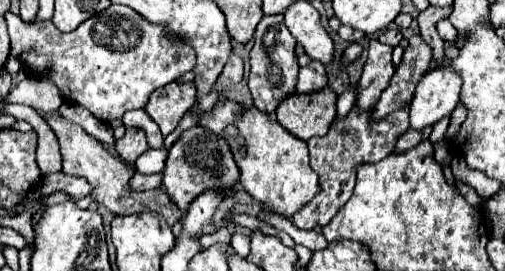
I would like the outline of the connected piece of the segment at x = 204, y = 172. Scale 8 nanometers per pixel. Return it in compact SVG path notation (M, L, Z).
M199 124L185 130L185 132L181 132L179 140L169 148L167 164L165 164L165 170L163 170L163 188L167 190L171 200L183 212L187 212L187 206L203 190L235 186L237 180L239 180L239 168L233 160L229 144L219 134L207 130Z

